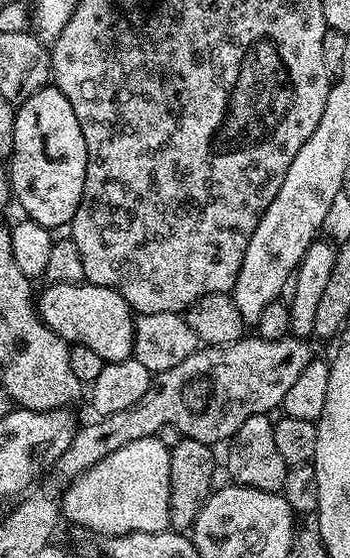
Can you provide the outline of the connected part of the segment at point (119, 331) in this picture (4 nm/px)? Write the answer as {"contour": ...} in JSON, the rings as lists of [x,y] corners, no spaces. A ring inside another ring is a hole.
{"contour":[[[88,282],[79,284],[49,284],[40,289],[35,300],[35,311],[41,321],[70,345],[82,344],[95,350],[107,362],[128,360],[133,355],[133,326],[135,313],[128,302],[110,288]]]}

